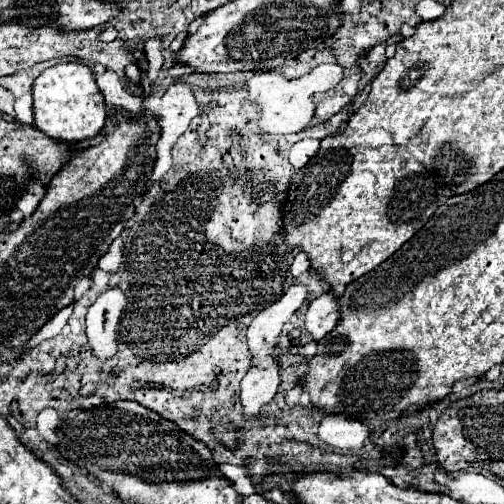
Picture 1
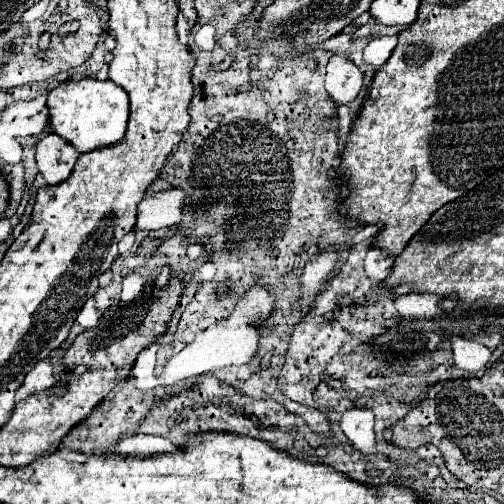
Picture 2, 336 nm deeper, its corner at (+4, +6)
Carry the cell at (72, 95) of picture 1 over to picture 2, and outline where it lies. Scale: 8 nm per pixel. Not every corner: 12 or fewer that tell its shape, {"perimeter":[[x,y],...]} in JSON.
{"perimeter":[[83,78],[49,90],[49,128],[77,152],[123,138],[127,92]]}

